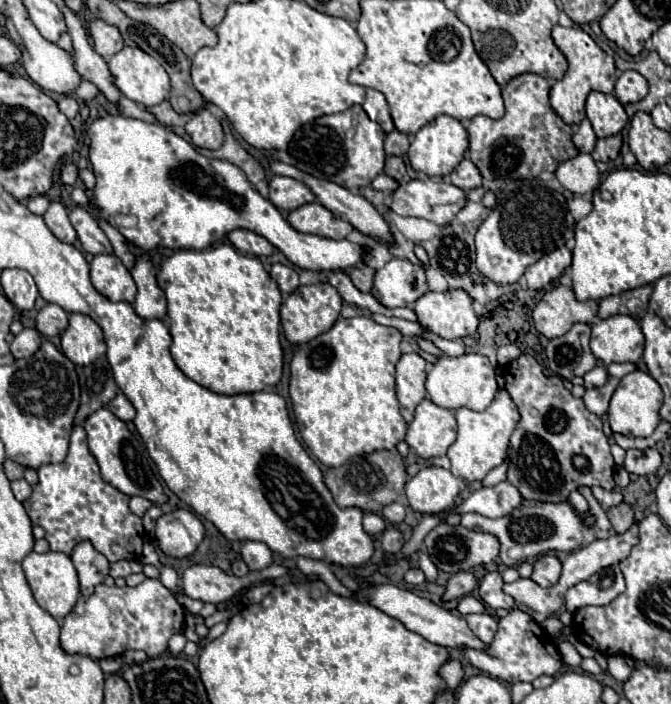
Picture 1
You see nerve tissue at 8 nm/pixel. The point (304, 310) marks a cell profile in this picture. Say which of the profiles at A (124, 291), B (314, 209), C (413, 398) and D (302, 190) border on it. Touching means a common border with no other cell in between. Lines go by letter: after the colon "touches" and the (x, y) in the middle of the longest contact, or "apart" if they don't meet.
A: apart
B: apart
C: apart
D: apart

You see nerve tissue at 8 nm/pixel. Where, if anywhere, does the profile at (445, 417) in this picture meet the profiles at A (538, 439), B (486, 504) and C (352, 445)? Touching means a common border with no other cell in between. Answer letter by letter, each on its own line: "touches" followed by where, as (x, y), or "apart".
A: apart
B: apart
C: touches (406, 431)

